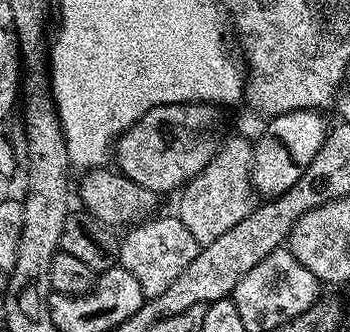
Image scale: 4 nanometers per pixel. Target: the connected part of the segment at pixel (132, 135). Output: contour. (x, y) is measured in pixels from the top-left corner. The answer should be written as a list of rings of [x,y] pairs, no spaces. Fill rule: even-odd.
[[[191,103],[188,105],[165,105],[164,107],[152,107],[152,111],[148,111],[148,115],[141,117],[136,123],[132,123],[132,127],[127,133],[122,134],[114,143],[112,150],[113,160],[118,160],[116,164],[117,172],[123,173],[128,179],[132,179],[132,183],[140,183],[140,187],[148,187],[148,191],[159,195],[165,195],[175,189],[175,191],[181,190],[185,186],[187,181],[191,181],[200,171],[204,171],[206,164],[212,160],[216,155],[216,151],[220,146],[224,138],[227,136],[228,130],[226,130],[226,121],[222,118],[223,110],[217,105],[203,105],[201,103]]]

